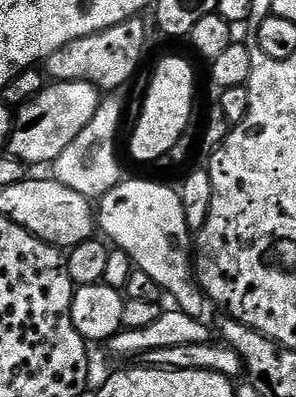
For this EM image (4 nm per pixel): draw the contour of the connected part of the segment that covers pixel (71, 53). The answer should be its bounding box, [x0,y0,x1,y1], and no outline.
[44,17,146,92]

